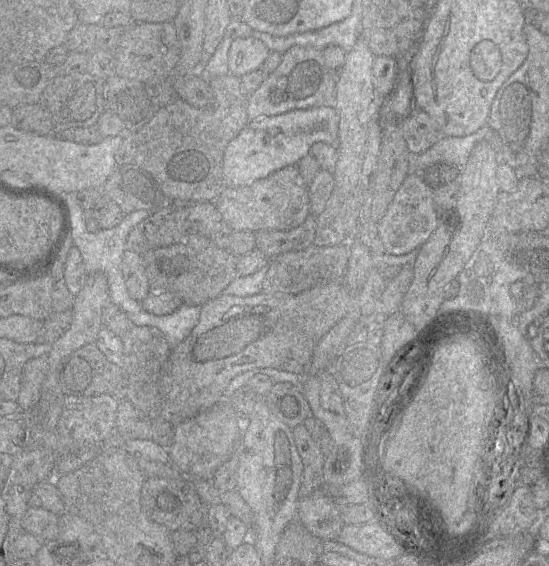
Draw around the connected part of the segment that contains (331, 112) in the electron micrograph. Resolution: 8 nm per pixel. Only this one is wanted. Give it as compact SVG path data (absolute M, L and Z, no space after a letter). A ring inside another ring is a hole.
M326 106L293 110L281 115L250 120L226 148L223 160L226 185L249 185L277 170L296 165L310 154L312 146L317 142L338 147L339 123L337 110Z

